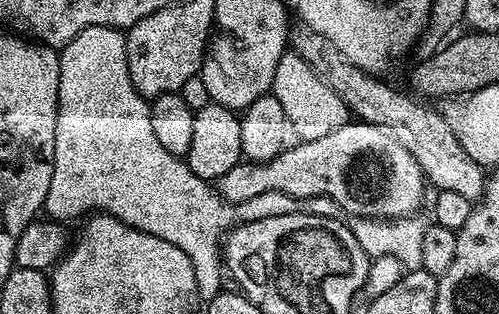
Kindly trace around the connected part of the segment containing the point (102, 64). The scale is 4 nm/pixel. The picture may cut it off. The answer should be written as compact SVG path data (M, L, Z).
M90 26L86 30L82 30L82 34L75 36L69 44L65 44L63 48L59 49L59 53L60 81L58 82L58 118L54 130L54 174L50 178L50 190L46 194L43 207L43 211L51 219L57 222L69 222L68 220L74 219L75 216L80 216L79 218L87 217L93 210L100 214L118 218L123 224L142 230L146 234L154 234L154 238L162 238L166 242L170 242L170 246L178 246L178 250L182 250L182 254L186 254L190 258L190 262L196 271L196 281L200 289L212 288L211 290L216 290L221 287L222 241L236 225L254 222L262 218L274 218L275 216L297 211L297 200L278 190L258 194L254 198L250 198L250 202L238 202L237 204L226 202L217 194L215 187L209 181L195 176L181 157L170 154L170 150L166 150L166 146L162 146L162 142L158 142L158 134L154 134L154 126L150 126L149 101L145 97L139 96L136 93L135 86L130 82L130 70L126 58L126 36L121 29Z

